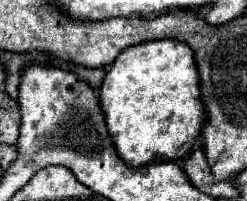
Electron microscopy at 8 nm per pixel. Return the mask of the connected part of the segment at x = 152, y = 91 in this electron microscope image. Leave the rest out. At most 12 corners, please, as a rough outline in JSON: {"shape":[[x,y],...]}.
{"shape":[[126,48],[100,100],[134,168],[182,160],[206,124],[194,52]]}

